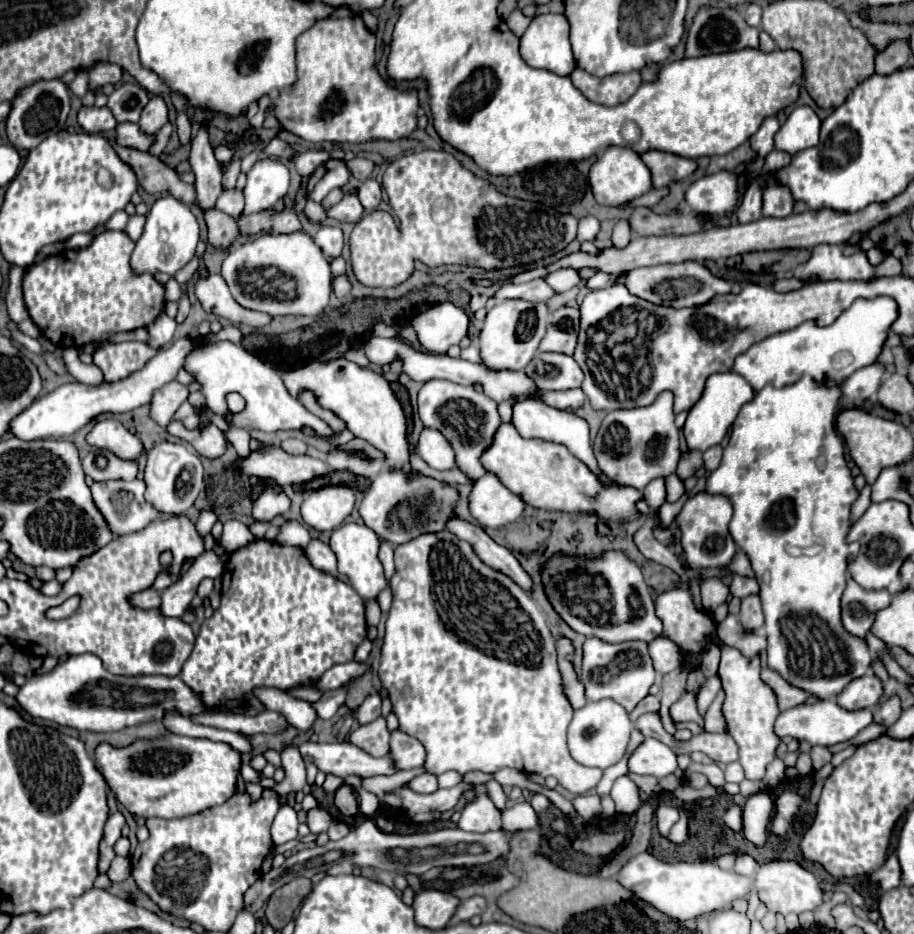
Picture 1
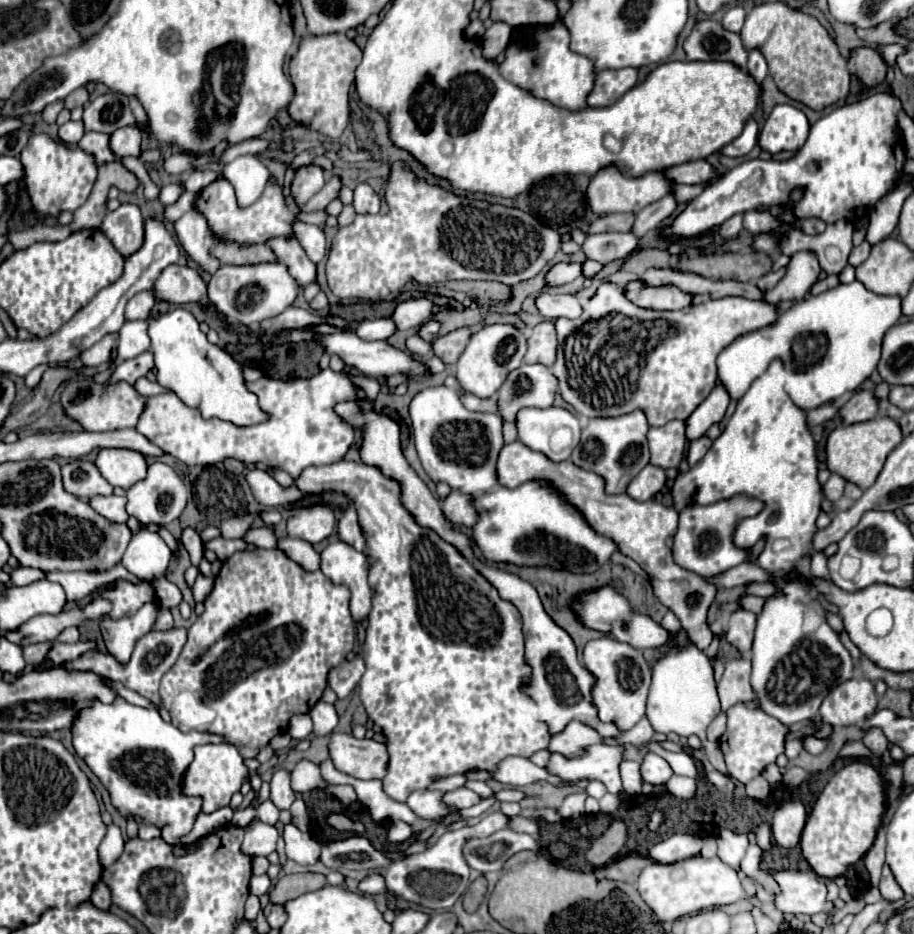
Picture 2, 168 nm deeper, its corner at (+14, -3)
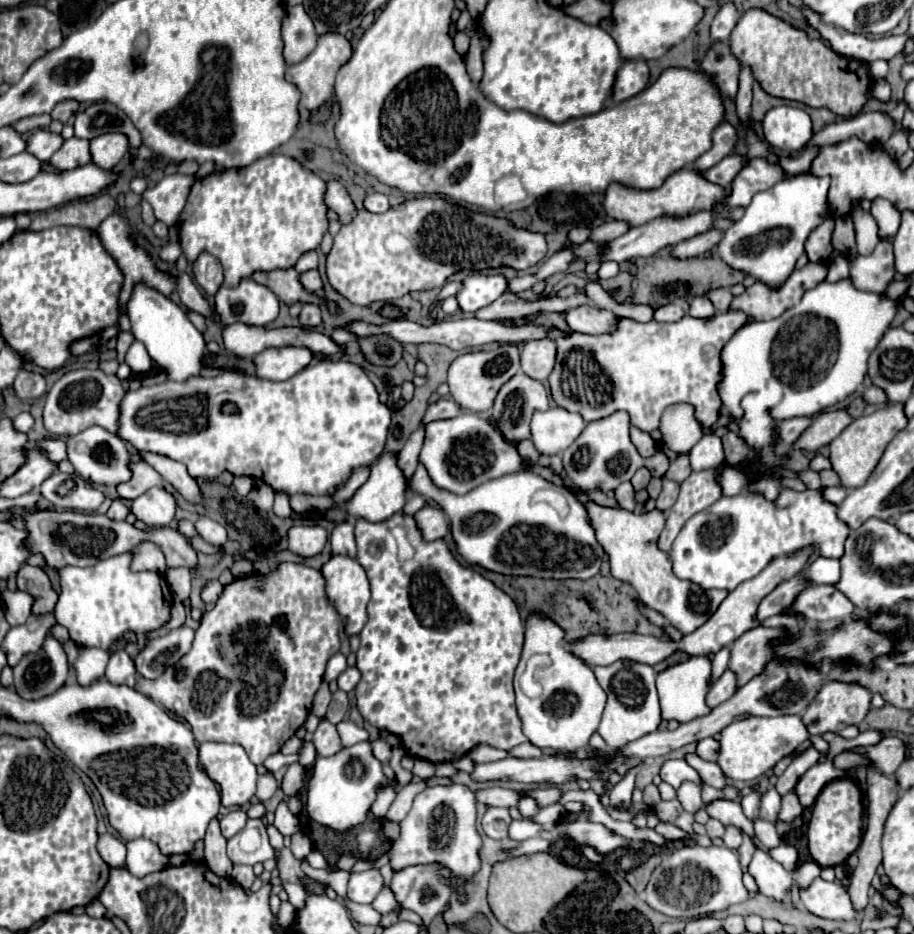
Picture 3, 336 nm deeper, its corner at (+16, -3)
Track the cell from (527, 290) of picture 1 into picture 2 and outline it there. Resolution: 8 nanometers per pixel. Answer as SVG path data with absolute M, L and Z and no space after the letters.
M542 292L536 300L536 306L538 306L540 314L548 320L556 320L560 316L576 320L582 316L582 304L580 304L578 296L574 296L574 294Z

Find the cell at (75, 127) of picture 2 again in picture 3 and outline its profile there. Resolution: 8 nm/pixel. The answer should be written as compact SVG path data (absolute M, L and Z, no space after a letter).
M38 130L28 140L28 152L34 154L38 160L48 160L58 148L64 144L62 134L54 134L50 130Z

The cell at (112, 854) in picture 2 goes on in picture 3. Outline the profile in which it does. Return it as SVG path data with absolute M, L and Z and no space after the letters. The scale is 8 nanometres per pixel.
M112 834L98 838L98 852L108 866L124 866L126 862L126 844Z

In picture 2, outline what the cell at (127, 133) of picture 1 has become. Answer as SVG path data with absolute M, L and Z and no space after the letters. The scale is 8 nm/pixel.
M86 132L82 136L82 140L78 142L78 148L82 148L86 154L94 156L96 166L116 160L116 156L108 148L108 136L102 136L100 132Z

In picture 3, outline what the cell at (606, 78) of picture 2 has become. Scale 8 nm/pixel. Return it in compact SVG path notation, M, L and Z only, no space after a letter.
M626 60L616 72L616 82L612 86L612 102L618 104L626 98L632 98L648 84L648 66L644 60Z

